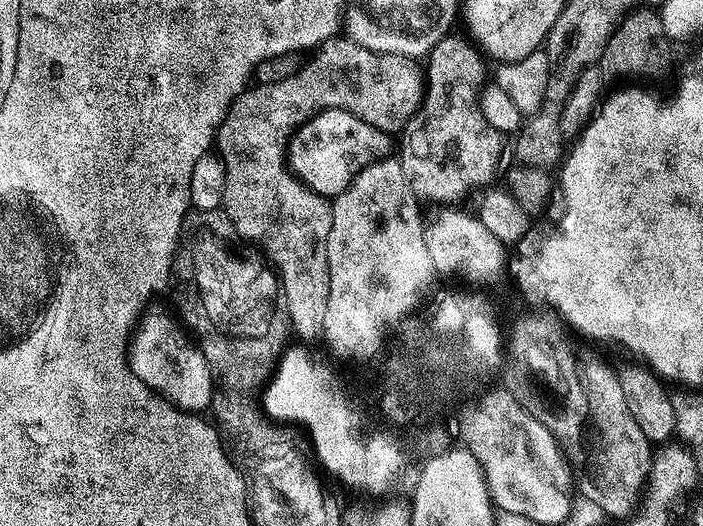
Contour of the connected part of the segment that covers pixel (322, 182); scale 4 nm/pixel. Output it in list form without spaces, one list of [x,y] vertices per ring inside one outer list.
[[[328,108],[311,116],[292,133],[286,164],[292,175],[311,192],[325,198],[335,198],[350,186],[363,168],[387,157],[393,148],[393,137],[365,117],[341,108]]]

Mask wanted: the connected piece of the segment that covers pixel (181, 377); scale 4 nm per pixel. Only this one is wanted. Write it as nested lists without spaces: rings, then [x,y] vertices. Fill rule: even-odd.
[[[152,316],[146,320],[144,333],[130,348],[133,373],[183,412],[207,413],[212,406],[212,378],[202,350],[176,320],[177,325],[168,316]]]

